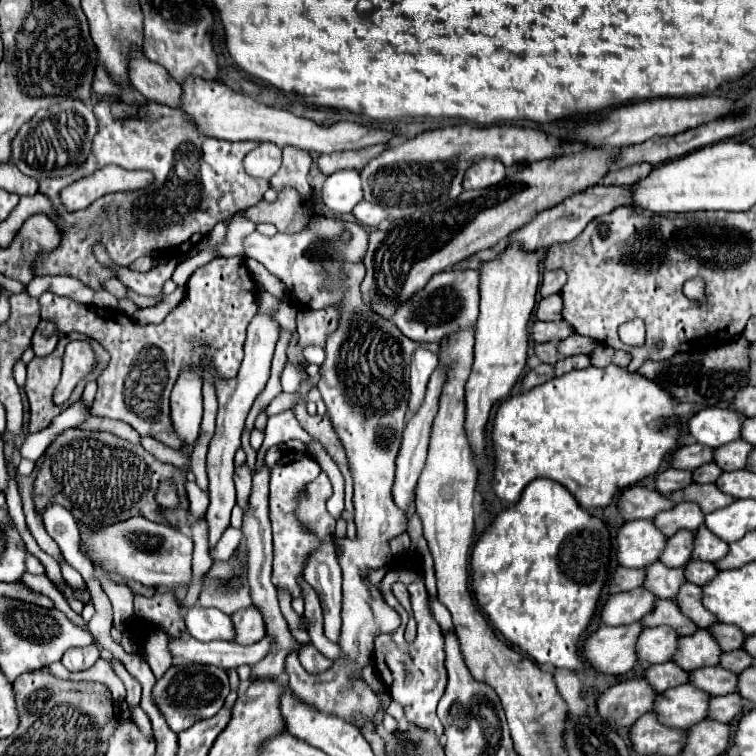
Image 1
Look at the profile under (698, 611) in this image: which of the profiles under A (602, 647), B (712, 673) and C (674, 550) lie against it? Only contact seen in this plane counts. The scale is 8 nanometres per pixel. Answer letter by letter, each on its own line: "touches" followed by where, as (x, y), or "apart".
A: apart
B: apart
C: apart

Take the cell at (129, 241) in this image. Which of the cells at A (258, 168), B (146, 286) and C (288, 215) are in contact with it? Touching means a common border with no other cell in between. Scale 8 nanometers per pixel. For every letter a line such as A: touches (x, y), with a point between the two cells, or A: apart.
A: touches (244, 168)
B: touches (119, 268)
C: touches (251, 206)

